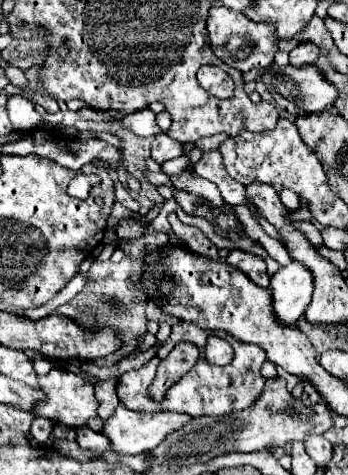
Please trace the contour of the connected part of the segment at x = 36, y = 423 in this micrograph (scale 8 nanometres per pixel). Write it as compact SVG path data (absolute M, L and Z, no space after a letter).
M35 417L33 423L31 423L31 437L37 441L37 443L45 443L49 441L49 435L53 431L53 421L45 419L45 417Z

